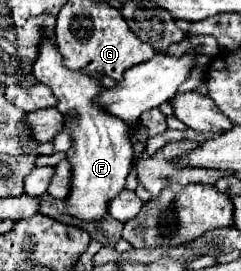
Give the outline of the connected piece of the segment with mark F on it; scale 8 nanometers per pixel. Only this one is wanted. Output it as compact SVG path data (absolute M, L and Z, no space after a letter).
M49 41L41 43L41 53L33 65L33 75L39 83L51 87L57 97L57 109L61 113L75 111L77 121L71 123L73 147L67 151L67 161L71 163L71 191L67 195L67 213L81 221L103 221L107 215L107 205L125 189L125 179L133 165L133 145L129 141L129 127L117 117L103 113L101 107L93 103L93 97L103 91L97 79L87 77L81 71L71 71L63 67L61 53Z

